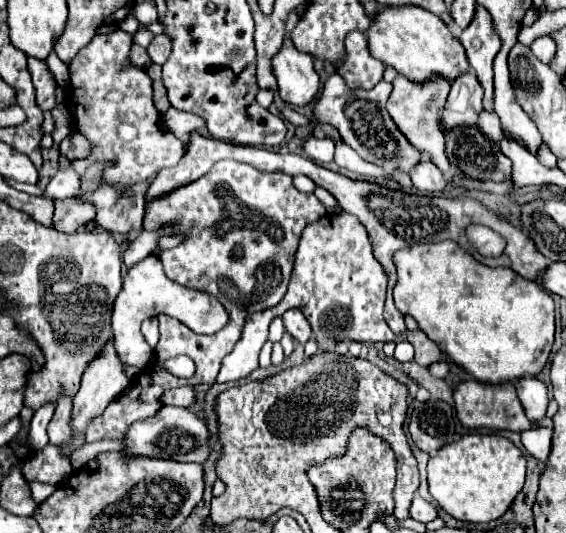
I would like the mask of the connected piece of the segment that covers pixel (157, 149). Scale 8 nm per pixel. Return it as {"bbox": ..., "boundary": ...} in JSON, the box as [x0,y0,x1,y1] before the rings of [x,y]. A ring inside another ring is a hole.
{"bbox":[70,30,184,184],"boundary":[[[116,30],[110,34],[96,34],[94,40],[82,48],[72,60],[70,68],[70,84],[72,84],[72,100],[70,110],[74,112],[74,120],[78,132],[84,134],[92,144],[92,154],[86,160],[76,160],[74,168],[82,174],[94,160],[114,160],[116,164],[106,168],[104,182],[108,184],[136,184],[146,178],[154,178],[160,170],[176,166],[184,156],[184,144],[170,132],[160,126],[160,114],[152,102],[152,80],[144,70],[128,66],[128,52],[132,46],[132,36],[124,30]]]}

